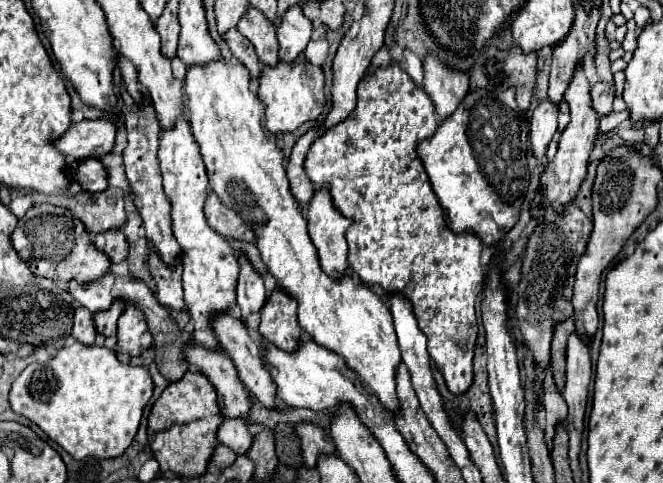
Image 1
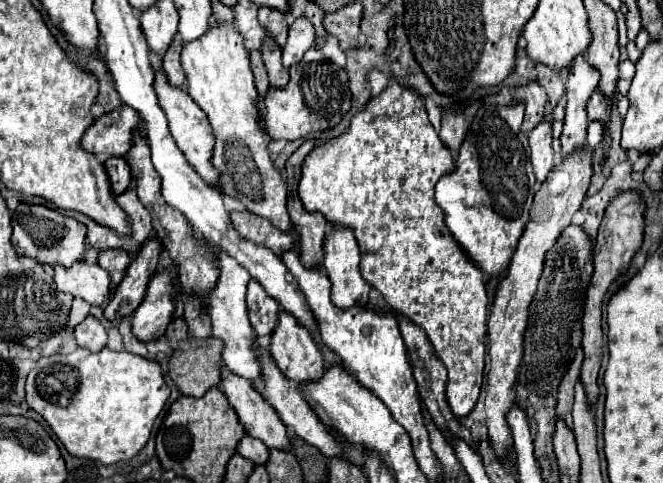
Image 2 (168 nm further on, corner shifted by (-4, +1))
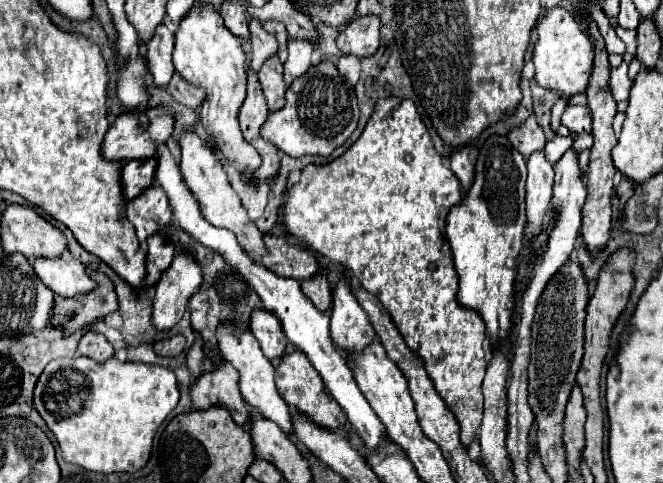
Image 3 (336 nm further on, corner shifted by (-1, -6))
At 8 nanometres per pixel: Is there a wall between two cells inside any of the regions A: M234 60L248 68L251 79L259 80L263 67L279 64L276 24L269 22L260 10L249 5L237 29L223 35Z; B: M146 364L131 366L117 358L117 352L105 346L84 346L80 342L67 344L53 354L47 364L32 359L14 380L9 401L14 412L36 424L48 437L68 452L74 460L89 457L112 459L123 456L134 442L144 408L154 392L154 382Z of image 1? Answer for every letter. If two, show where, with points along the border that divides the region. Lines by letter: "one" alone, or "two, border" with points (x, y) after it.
A: two, border (237, 29), (253, 46), (257, 58), (263, 66)
B: one

